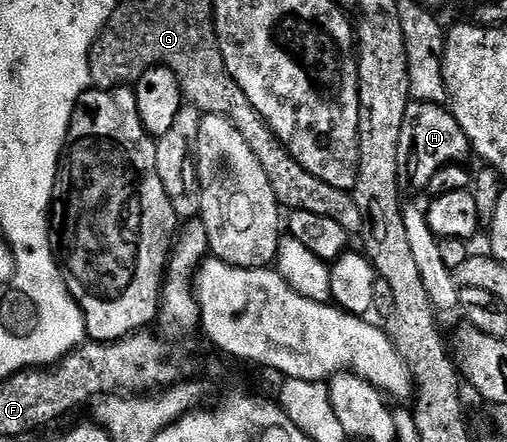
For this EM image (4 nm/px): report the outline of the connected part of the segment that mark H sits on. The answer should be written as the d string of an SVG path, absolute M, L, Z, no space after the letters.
M412 102L404 114L398 143L398 187L403 193L422 192L437 171L446 165L457 165L471 155L470 139L456 122L449 107L440 104Z

